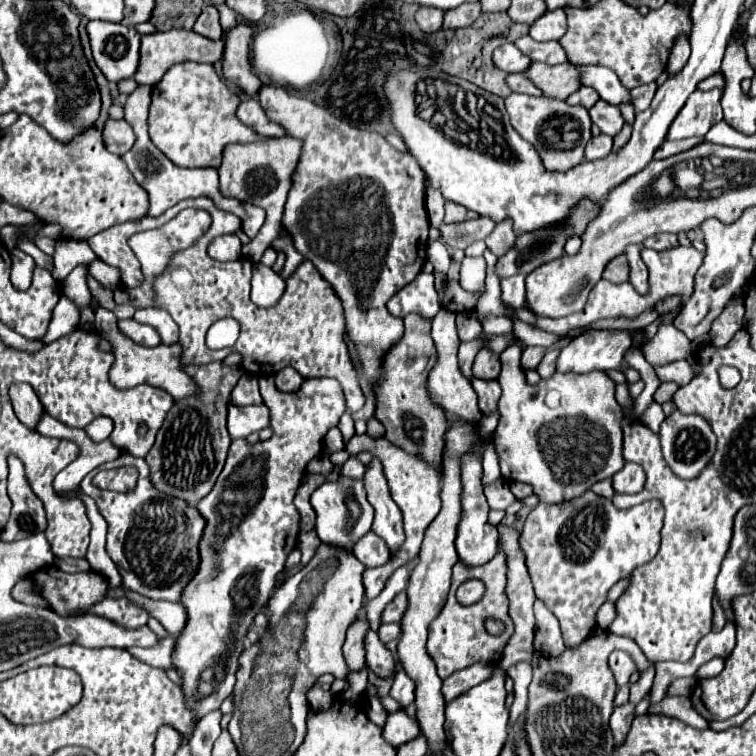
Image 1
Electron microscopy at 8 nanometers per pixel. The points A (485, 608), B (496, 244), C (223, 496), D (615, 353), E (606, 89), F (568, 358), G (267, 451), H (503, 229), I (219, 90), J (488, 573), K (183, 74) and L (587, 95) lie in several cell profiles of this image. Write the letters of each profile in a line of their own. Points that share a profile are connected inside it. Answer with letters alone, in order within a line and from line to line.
A J
B H
C G
D F
E
I K
L

